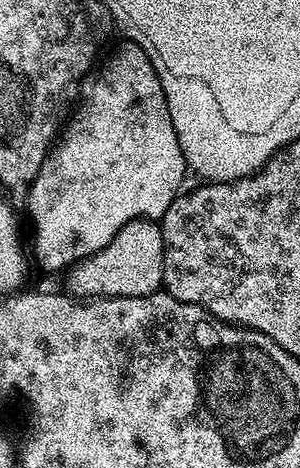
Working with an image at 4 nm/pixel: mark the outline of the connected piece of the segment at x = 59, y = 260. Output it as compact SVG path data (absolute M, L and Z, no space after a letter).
M132 41L124 42L119 44L105 60L102 58L90 70L89 74L82 79L79 92L80 102L76 104L71 118L64 124L63 130L60 132L59 138L54 142L49 156L43 161L35 181L29 186L27 204L29 203L29 219L33 222L31 255L35 263L35 258L37 258L38 265L45 271L60 271L61 273L82 262L85 258L90 258L99 253L128 222L136 219L150 219L154 221L162 219L167 213L171 201L175 201L175 197L182 190L181 182L184 181L185 175L187 176L183 149L179 149L179 137L175 133L175 125L171 125L171 109L167 105L167 97L163 93L163 85L161 84L161 78L157 75L155 65L151 61L149 54L138 43Z

